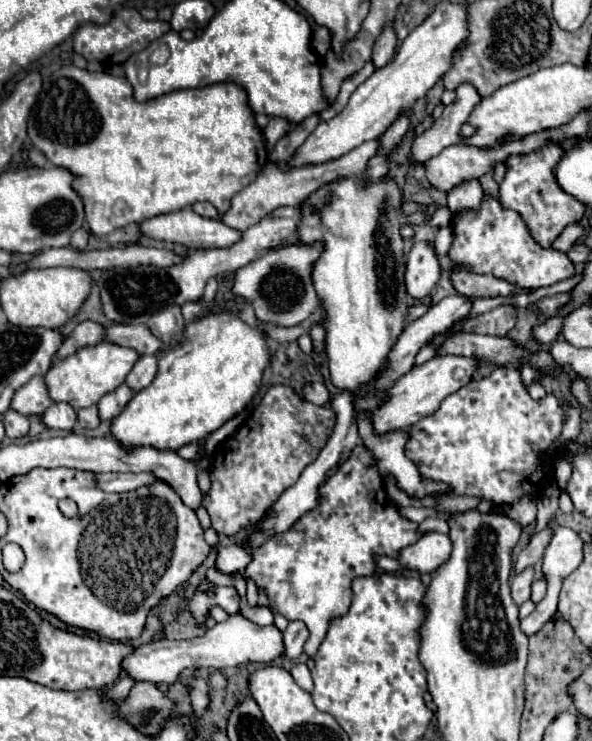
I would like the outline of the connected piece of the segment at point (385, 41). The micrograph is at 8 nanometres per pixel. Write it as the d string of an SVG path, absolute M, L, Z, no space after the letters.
M387 25L381 33L381 37L377 39L375 47L373 47L373 65L375 65L375 69L385 67L393 59L395 43L397 43L397 37L395 37L395 31L393 31L393 25Z

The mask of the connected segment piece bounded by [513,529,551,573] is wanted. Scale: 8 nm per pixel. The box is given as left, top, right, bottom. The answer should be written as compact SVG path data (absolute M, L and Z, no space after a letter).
M545 529L545 531L539 531L537 535L531 537L531 543L519 553L517 561L515 561L515 573L523 573L527 567L533 567L545 553L545 547L551 539L551 533Z

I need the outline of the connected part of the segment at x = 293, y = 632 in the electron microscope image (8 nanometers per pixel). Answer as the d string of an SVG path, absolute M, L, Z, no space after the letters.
M291 621L289 627L283 631L285 639L285 657L297 659L303 653L303 645L307 641L307 627L303 621Z

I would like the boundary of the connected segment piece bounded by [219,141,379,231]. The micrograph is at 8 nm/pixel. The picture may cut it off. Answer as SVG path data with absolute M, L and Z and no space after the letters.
M367 141L359 147L355 147L353 151L349 151L347 155L329 161L329 163L321 163L321 165L303 165L303 167L293 167L287 171L281 171L273 161L269 161L261 173L257 175L257 179L253 183L249 183L243 191L239 191L233 199L231 199L231 207L227 213L223 213L219 217L219 221L223 221L225 225L233 227L233 229L247 229L251 225L255 225L257 221L261 221L265 215L269 215L273 209L283 207L283 205L299 205L301 201L305 201L313 191L317 191L321 185L337 179L337 177L361 177L365 171L367 161L375 155L377 151L377 141Z

